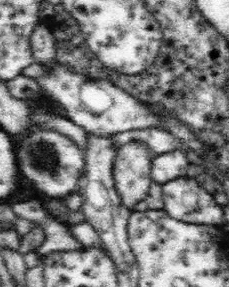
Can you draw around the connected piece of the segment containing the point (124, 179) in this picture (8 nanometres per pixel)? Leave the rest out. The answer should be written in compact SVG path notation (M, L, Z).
M129 139L119 147L114 178L119 194L129 208L145 199L152 181L151 167L155 156L155 151L139 139Z

